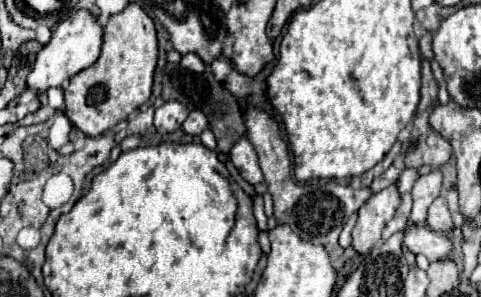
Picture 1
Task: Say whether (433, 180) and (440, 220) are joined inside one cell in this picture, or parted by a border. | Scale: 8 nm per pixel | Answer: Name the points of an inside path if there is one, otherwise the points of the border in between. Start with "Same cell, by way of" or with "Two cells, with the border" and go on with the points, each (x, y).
Two cells, with the border (425, 223), (427, 218), (427, 211), (430, 207), (430, 204), (432, 204), (432, 202), (438, 196), (441, 196), (441, 193), (445, 192)

